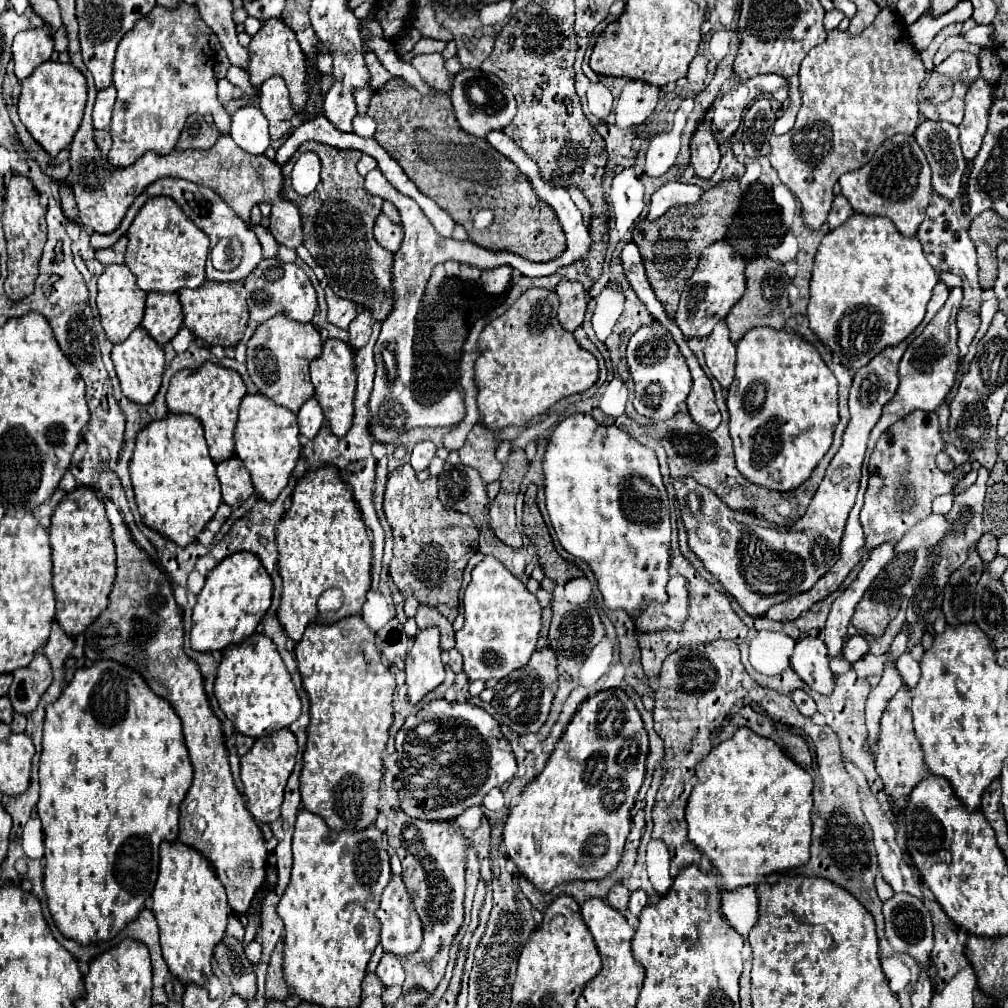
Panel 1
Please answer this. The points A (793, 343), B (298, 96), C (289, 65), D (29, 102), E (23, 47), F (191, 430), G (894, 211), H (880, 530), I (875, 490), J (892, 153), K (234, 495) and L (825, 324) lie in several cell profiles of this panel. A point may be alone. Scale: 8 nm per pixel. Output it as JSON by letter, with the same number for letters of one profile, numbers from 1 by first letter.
{"A":1,"B":2,"C":2,"D":3,"E":4,"F":5,"G":6,"H":7,"I":7,"J":6,"K":8,"L":9}

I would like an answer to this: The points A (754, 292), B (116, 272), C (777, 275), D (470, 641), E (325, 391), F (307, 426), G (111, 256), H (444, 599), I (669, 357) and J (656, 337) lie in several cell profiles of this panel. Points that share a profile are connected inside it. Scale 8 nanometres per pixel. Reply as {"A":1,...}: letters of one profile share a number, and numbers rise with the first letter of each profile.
{"A":1,"B":2,"C":1,"D":3,"E":4,"F":5,"G":6,"H":7,"I":8,"J":8}

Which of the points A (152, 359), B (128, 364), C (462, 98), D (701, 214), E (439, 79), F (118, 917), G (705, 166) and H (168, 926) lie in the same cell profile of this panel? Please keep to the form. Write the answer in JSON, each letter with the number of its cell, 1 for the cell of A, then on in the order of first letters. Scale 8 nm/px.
{"A":1,"B":1,"C":2,"D":3,"E":4,"F":5,"G":6,"H":7}

